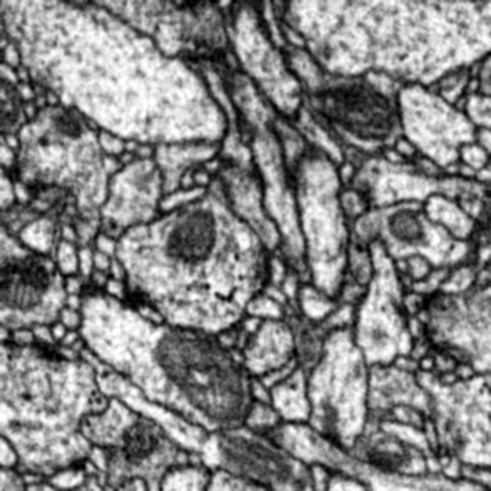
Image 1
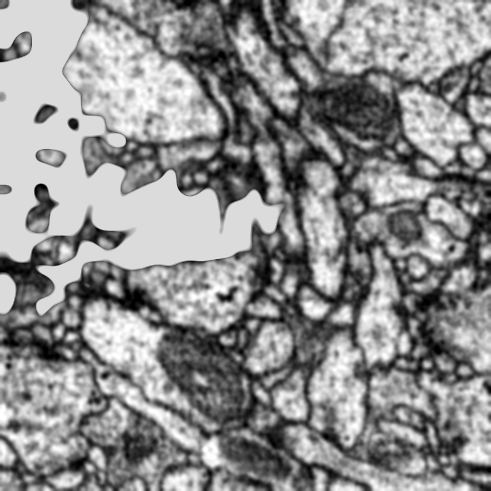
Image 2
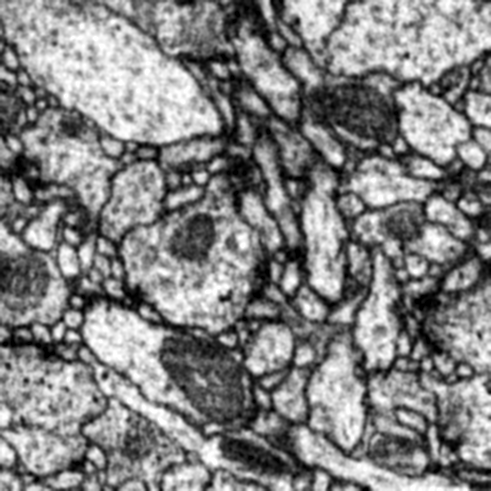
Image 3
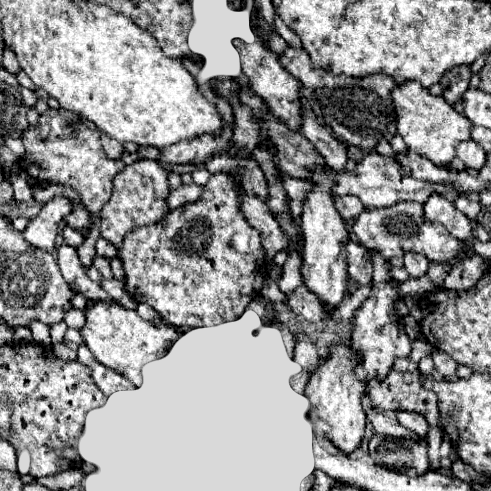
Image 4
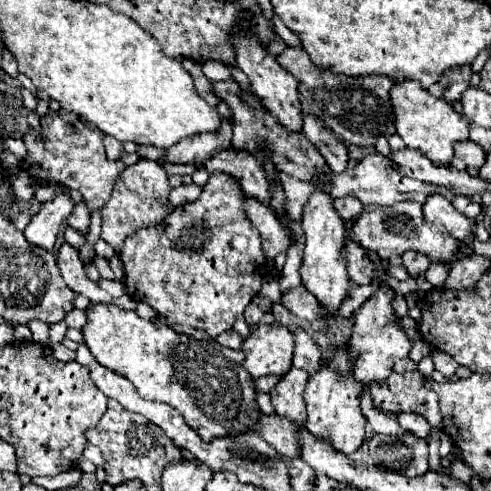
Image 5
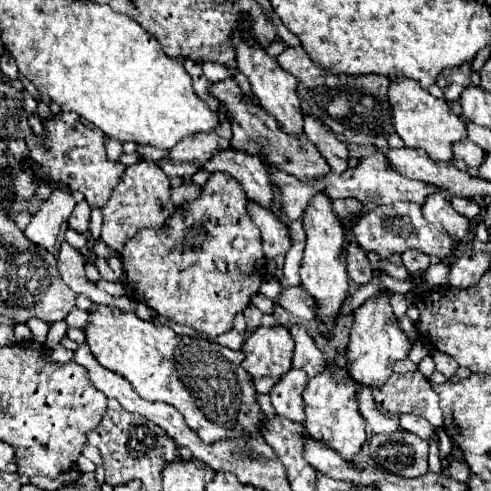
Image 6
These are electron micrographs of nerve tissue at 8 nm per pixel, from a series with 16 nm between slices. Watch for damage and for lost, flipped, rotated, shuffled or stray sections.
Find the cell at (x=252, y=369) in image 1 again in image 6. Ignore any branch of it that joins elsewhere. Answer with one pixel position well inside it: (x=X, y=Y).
(x=269, y=352)

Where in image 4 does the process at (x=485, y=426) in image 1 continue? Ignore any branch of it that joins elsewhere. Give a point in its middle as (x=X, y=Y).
(x=477, y=415)

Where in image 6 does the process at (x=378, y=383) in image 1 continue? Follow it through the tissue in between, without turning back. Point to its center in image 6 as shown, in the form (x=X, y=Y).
(x=409, y=393)

